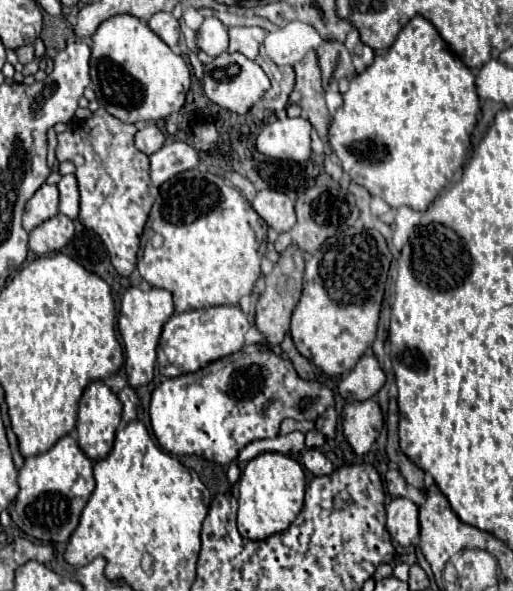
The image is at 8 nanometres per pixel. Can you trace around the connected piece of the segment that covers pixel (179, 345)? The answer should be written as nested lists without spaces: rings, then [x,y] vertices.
[[[219,305],[207,309],[195,309],[181,315],[173,315],[161,333],[159,347],[157,347],[157,363],[159,371],[165,377],[179,377],[187,373],[195,373],[217,361],[219,357],[227,357],[237,353],[245,345],[245,333],[249,329],[247,315],[237,305]]]

